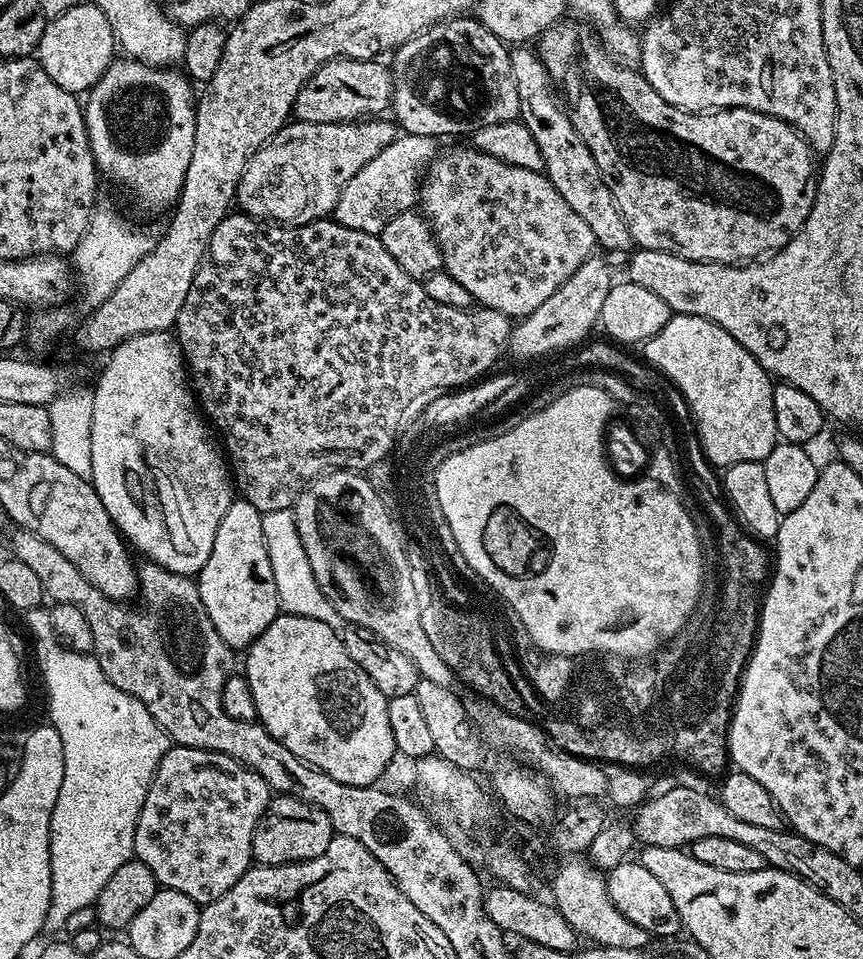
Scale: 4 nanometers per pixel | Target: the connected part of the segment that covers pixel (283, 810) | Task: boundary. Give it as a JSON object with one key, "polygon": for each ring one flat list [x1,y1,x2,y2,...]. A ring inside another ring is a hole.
{"polygon":[[276,794,269,799,268,809,254,830,252,859,260,866,313,860,330,846,333,835,332,819,319,804,300,794]]}

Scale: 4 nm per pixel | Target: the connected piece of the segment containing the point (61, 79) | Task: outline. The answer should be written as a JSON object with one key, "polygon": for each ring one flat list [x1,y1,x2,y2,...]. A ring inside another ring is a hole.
{"polygon":[[79,2,45,25,36,59,56,85,72,95,84,94,91,90,107,70,115,41,105,12,93,2]]}

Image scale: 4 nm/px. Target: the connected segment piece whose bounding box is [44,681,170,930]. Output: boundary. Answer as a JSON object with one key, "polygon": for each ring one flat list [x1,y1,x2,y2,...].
{"polygon":[[108,681,107,684,104,684,104,692,108,692,108,696,80,696,80,700,64,700,64,704,60,704,60,700,56,700,56,721,51,724,51,727,56,728,62,738,64,773,62,774,62,786,58,790,58,802,54,802,54,810,50,818,50,830,52,831,50,838,50,906,44,923,52,930,63,928,66,918,70,918,70,914,75,914,77,910,92,908,102,886,106,886,106,882,110,882,114,870,118,870,118,866,133,859,132,847,134,846,136,823,140,817,142,806,146,802,148,788,152,785,152,775,155,774,157,766,160,765,160,759,167,754,170,747,168,733,160,729,158,722,150,714,150,710,146,710,146,706,141,700,136,700,117,688,108,688,110,683]]}

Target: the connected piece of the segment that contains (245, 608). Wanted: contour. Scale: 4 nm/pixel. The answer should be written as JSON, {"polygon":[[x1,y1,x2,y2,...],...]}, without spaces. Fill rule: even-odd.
{"polygon":[[233,499,226,514,222,514,218,522,218,534,214,534,210,558,206,558,198,573,202,606,206,614,210,614,210,622,214,622,214,630,218,630,224,643,233,650,247,649,248,645,253,644,266,630,266,626,270,626,270,622,274,622,282,612,278,590,274,586,274,569,270,566,270,554,263,540,262,520,261,512,248,500]]}

